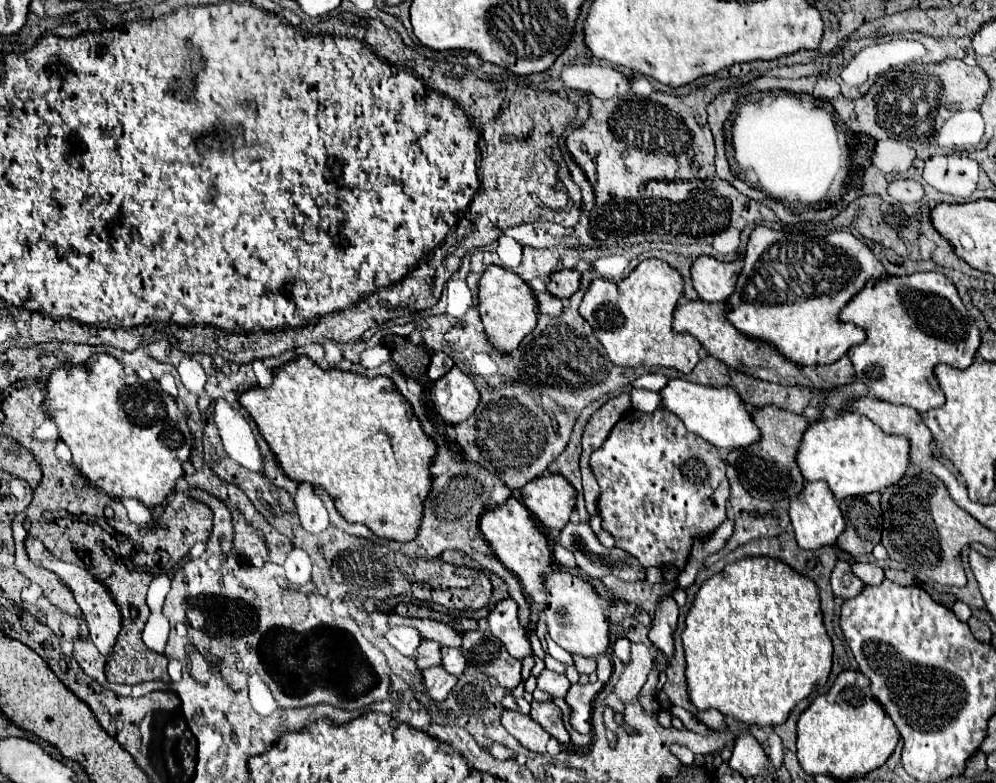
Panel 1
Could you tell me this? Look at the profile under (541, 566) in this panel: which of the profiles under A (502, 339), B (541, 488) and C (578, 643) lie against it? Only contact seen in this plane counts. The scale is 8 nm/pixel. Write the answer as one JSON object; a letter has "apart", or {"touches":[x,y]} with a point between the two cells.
{"A":"apart","B":{"touches":[534,516]},"C":{"touches":[544,579]}}

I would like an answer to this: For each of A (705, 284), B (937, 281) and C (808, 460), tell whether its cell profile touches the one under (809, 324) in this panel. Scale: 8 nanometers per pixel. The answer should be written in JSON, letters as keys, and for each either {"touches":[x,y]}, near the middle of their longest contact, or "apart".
{"A":{"touches":[737,278]},"B":{"touches":[852,321]},"C":"apart"}

